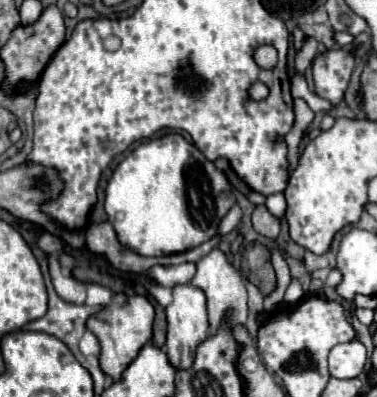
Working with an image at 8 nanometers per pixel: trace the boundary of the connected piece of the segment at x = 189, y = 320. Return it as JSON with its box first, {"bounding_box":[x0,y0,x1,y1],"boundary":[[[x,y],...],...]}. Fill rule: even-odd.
{"bounding_box":[166,284,208,370],"boundary":[[[190,284],[174,286],[172,294],[174,294],[174,302],[166,308],[166,354],[170,358],[170,364],[176,370],[188,370],[190,362],[194,362],[194,350],[198,350],[198,342],[202,342],[202,338],[208,336],[206,298],[198,288],[190,286]]]}

